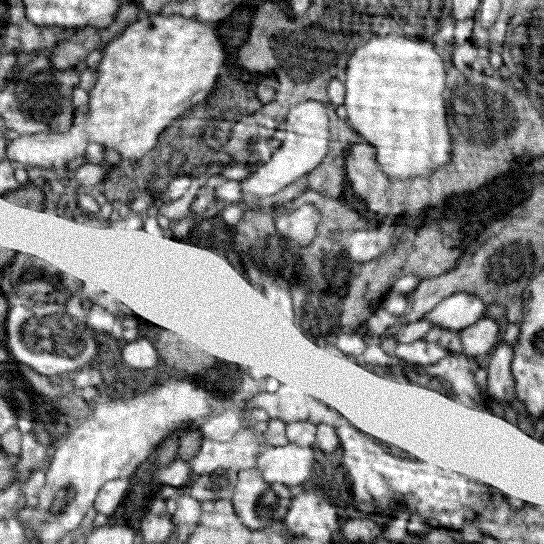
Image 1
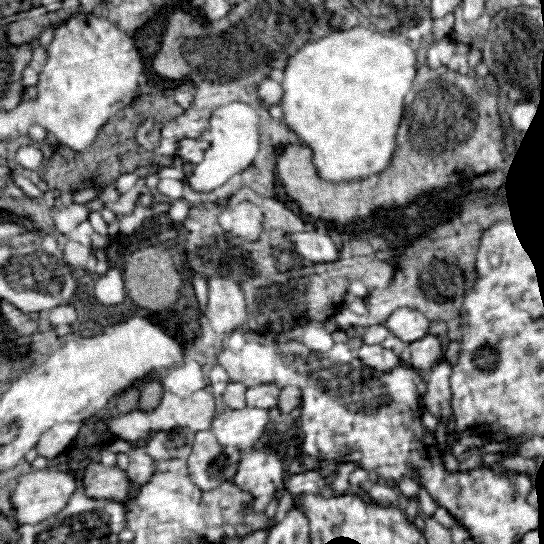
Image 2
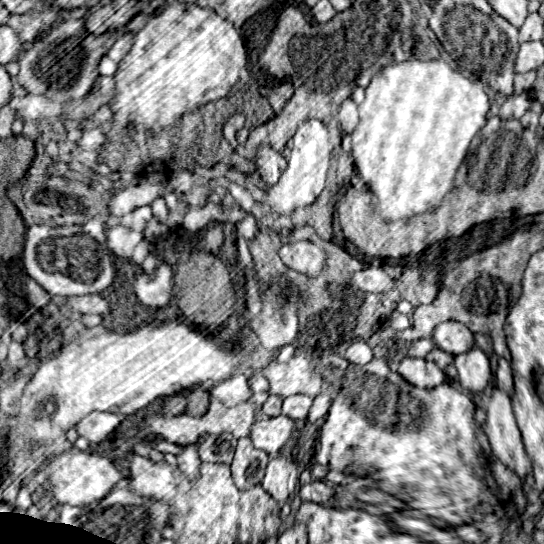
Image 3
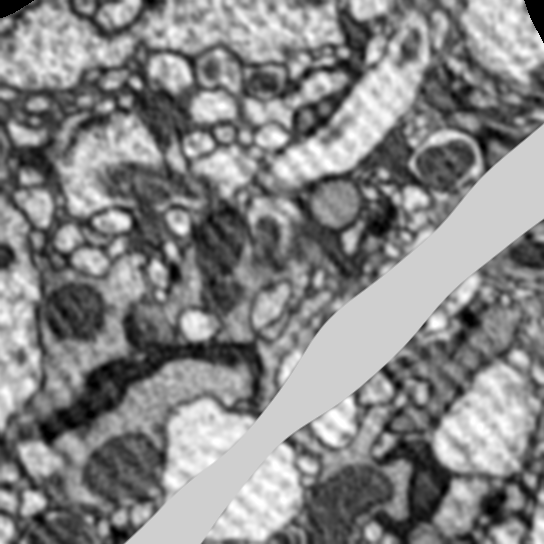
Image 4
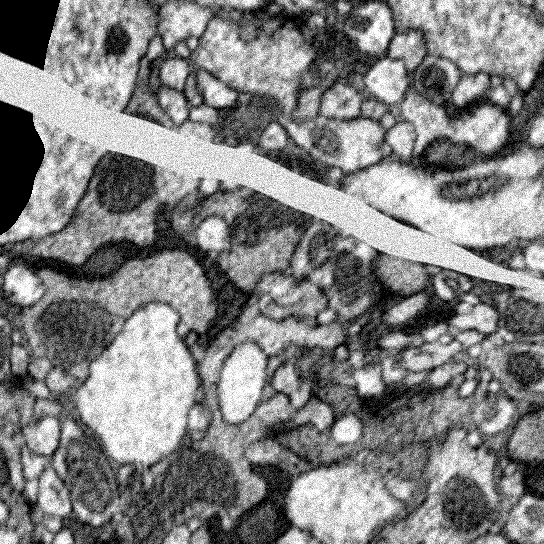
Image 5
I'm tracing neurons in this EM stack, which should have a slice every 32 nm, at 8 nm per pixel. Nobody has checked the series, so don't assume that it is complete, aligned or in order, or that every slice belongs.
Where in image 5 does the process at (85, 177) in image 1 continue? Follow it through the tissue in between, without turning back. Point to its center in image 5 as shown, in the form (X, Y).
(458, 505)

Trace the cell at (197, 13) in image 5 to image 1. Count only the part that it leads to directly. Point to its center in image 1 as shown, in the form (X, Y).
(500, 373)

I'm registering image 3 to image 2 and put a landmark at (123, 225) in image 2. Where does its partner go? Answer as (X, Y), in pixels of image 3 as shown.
(187, 219)

